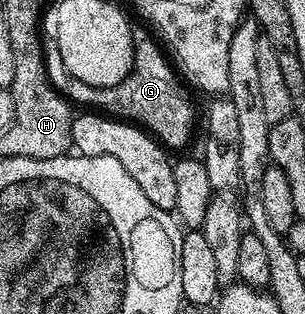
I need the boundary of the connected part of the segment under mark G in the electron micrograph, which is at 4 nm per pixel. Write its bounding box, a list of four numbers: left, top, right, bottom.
[43,27,195,150]

